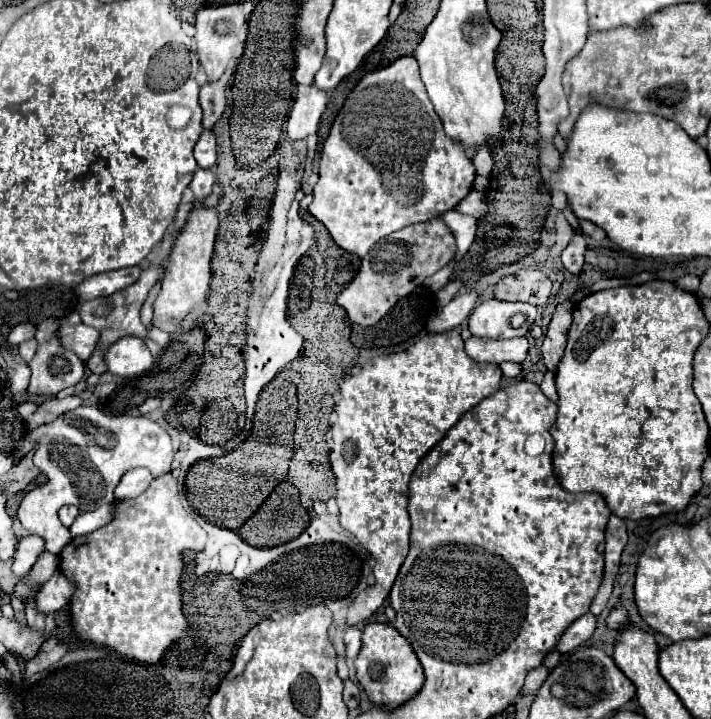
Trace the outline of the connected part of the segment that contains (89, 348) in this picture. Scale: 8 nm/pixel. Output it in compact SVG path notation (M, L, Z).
M79 323L79 325L61 325L59 331L57 331L57 339L61 341L61 345L67 349L67 351L73 351L81 361L87 361L93 351L95 351L95 345L97 345L97 329L85 325L85 323Z

